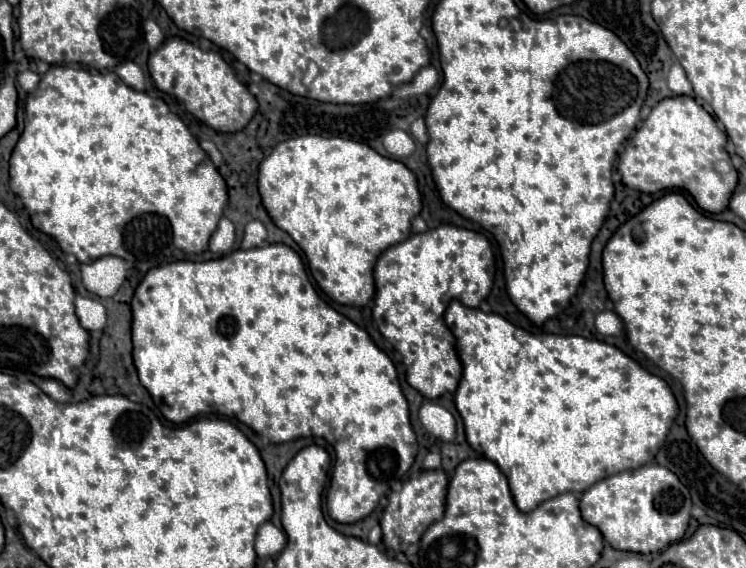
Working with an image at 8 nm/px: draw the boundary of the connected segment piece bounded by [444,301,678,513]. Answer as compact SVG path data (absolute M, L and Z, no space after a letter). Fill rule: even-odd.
M452 301L450 307L446 309L446 325L450 327L450 331L456 337L456 349L458 355L462 359L462 379L460 385L456 389L454 401L456 401L456 409L464 419L464 429L466 429L466 439L472 445L472 449L476 449L478 453L482 453L484 457L488 457L490 461L494 461L502 473L508 477L516 507L524 513L536 509L542 501L548 501L552 497L558 497L566 491L574 491L574 493L582 493L586 491L590 485L594 485L596 481L620 473L620 471L628 471L628 469L636 469L642 467L646 463L650 463L654 459L654 455L658 453L658 449L662 447L672 421L678 415L678 403L668 387L668 383L652 373L648 373L642 365L638 365L632 357L628 357L626 353L622 353L618 347L608 345L604 341L592 341L592 339L584 339L578 335L572 337L564 337L564 335L554 335L554 333L528 333L516 325L512 325L508 319L504 319L498 313L484 313L480 309L470 309L466 305L462 305L460 301Z

